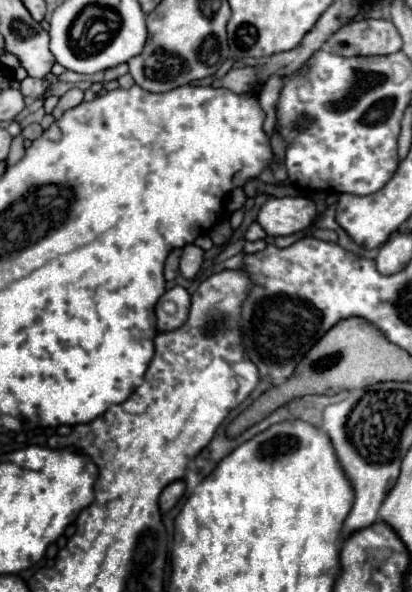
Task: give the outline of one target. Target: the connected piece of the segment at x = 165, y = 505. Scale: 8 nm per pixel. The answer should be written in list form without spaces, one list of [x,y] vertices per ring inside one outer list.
[[[177,480],[177,482],[169,484],[169,486],[163,490],[161,500],[159,500],[161,512],[169,512],[169,510],[177,504],[177,500],[183,496],[183,492],[185,492],[185,482],[183,482],[183,480]]]

